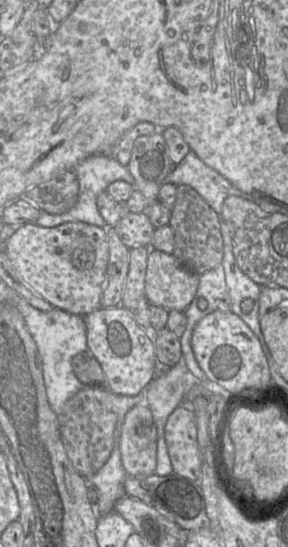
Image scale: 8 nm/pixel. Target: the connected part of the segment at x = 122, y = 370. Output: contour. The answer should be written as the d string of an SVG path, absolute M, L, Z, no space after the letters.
M123 307L100 308L83 316L87 331L88 352L100 363L105 387L116 395L138 396L155 378L157 359L152 330L142 329Z

